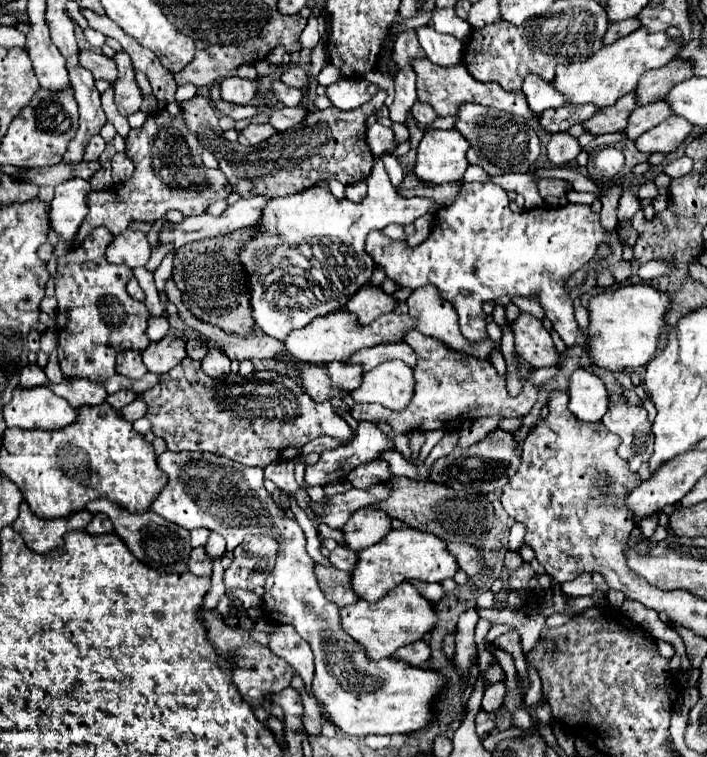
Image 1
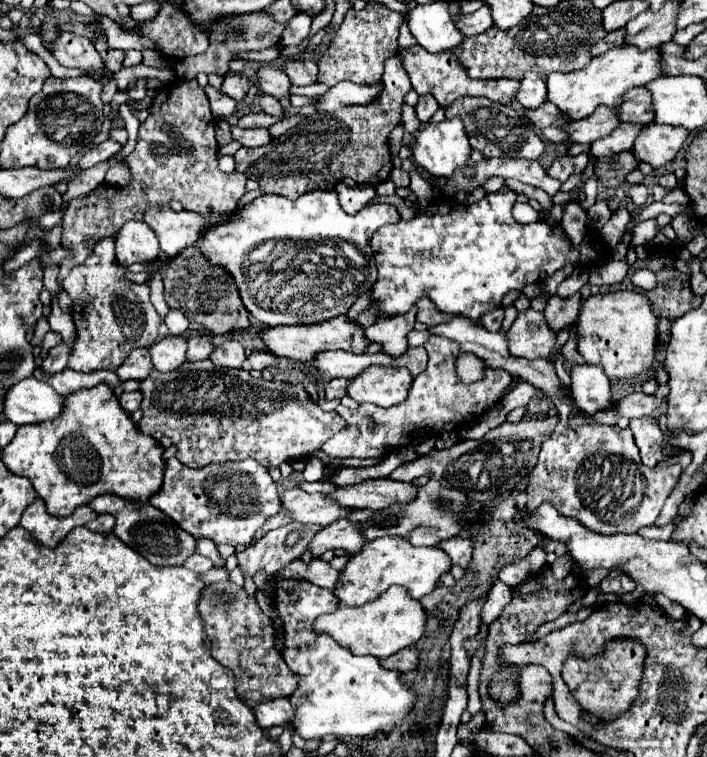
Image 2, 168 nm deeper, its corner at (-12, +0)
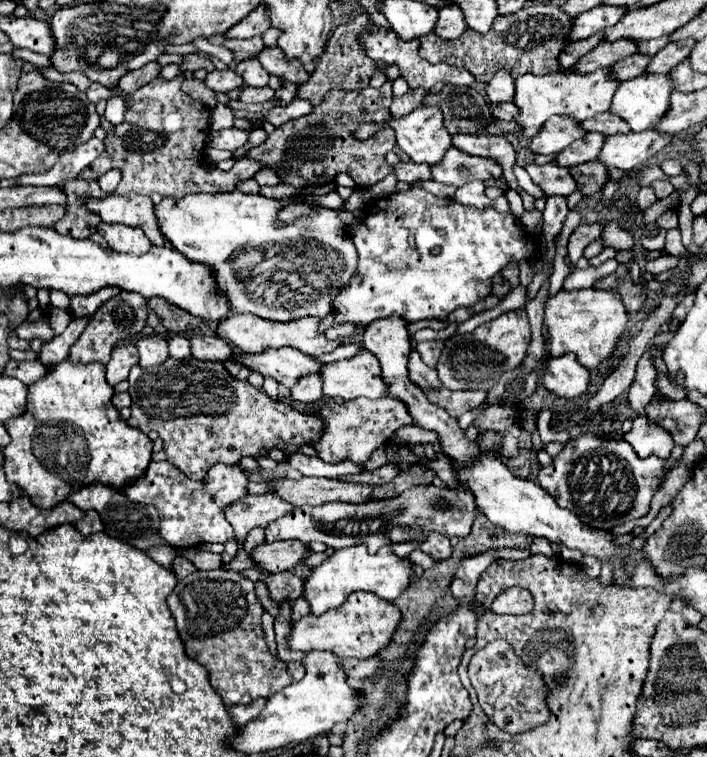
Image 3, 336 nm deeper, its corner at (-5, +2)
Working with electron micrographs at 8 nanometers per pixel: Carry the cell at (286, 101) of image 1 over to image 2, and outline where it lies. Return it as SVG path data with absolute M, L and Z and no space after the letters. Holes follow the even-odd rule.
M261 68L259 70L259 84L265 94L275 96L279 100L291 96L291 80L287 78L285 72L281 72L277 68Z

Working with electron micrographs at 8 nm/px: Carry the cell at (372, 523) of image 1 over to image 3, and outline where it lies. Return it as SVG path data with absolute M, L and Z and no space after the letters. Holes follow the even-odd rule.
M286 540L286 542L272 542L272 544L260 544L250 552L250 558L254 564L258 564L262 570L270 574L278 574L284 570L292 570L298 562L306 558L306 544L298 540Z

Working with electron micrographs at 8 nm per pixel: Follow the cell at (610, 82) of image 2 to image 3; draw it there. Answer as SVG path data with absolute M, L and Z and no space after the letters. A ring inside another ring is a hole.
M600 68L592 74L574 74L574 72L570 74L554 72L546 76L524 74L524 76L518 76L514 84L516 84L516 92L514 92L512 102L518 106L516 122L522 128L522 134L518 138L530 140L532 136L536 136L542 124L554 114L570 116L570 118L576 118L576 122L582 122L600 112L606 112L610 108L612 96L620 82L608 78L608 68Z

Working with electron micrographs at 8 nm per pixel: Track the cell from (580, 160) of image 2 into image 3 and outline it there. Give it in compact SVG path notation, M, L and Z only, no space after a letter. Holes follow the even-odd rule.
M556 162L544 166L528 164L526 172L546 196L568 196L576 190L576 182L572 180L568 168L560 168Z

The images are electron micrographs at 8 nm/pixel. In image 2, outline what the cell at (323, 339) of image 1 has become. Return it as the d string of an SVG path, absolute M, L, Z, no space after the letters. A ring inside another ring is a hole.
M339 316L339 318L331 318L327 322L319 322L319 324L303 324L303 326L277 326L277 328L267 328L261 334L263 344L267 346L267 350L271 350L277 356L287 356L287 358L295 358L295 360L307 360L307 358L315 358L315 354L325 352L325 350L347 350L353 354L362 354L370 345L370 341L364 335L364 329L359 322L349 320L347 316Z

